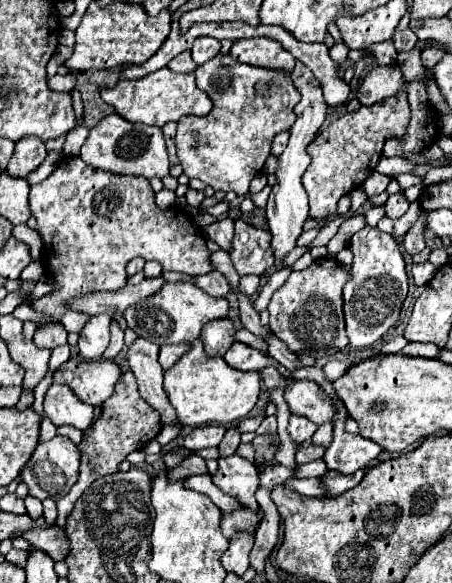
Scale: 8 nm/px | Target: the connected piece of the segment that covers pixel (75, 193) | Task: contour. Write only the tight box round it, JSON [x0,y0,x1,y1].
[29,156,215,322]

